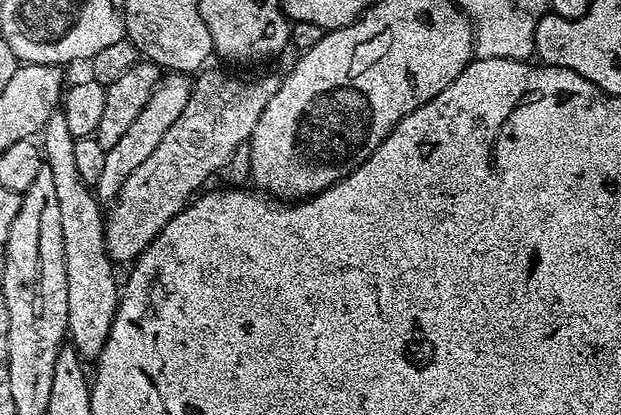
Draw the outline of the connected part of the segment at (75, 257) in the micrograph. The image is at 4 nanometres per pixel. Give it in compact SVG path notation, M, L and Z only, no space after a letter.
M57 111L50 115L50 119L46 119L42 130L42 161L43 164L50 171L51 177L54 179L54 187L58 194L58 208L60 208L62 214L62 247L64 248L64 262L66 263L66 311L68 312L68 331L66 334L67 340L70 342L71 348L75 349L84 359L95 359L97 355L102 351L102 347L106 343L106 339L110 335L110 327L114 323L116 318L116 305L120 301L120 289L118 288L118 281L116 285L116 273L114 268L114 262L108 255L108 248L104 246L104 223L106 220L105 214L102 212L101 202L96 200L96 194L93 190L84 182L82 175L78 175L78 166L76 166L76 160L74 159L74 143L76 138L70 135L70 123L66 123L63 112Z

